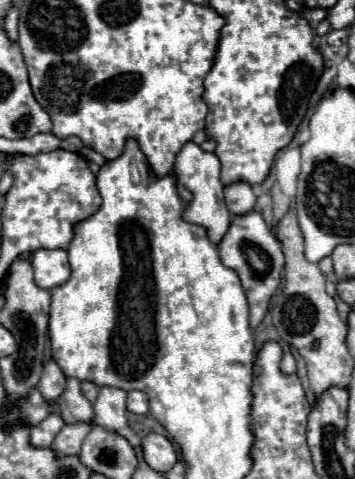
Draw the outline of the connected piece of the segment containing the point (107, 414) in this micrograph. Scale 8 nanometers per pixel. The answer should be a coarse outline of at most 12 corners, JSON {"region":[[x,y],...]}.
{"region":[[101,387],[95,423],[127,437],[141,451],[141,437],[127,425],[127,391]]}

